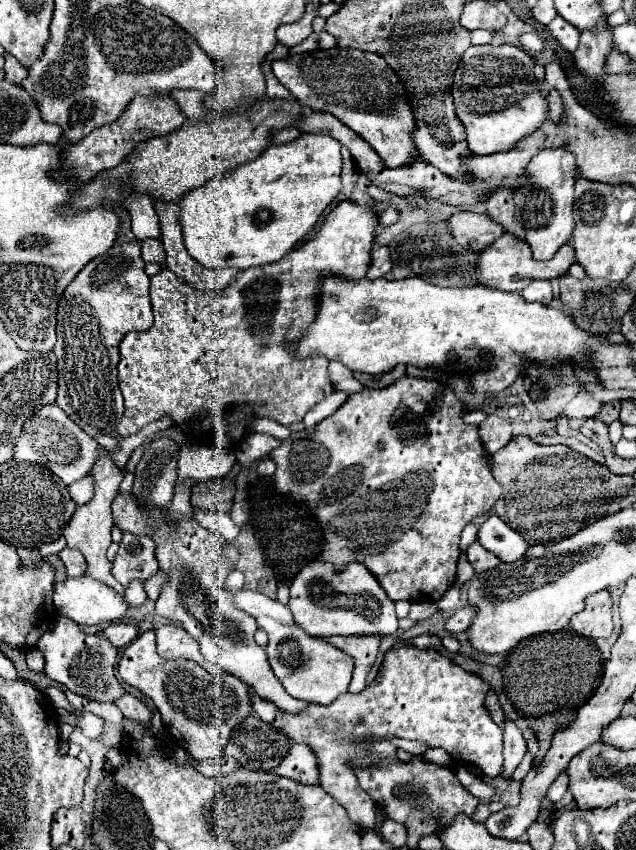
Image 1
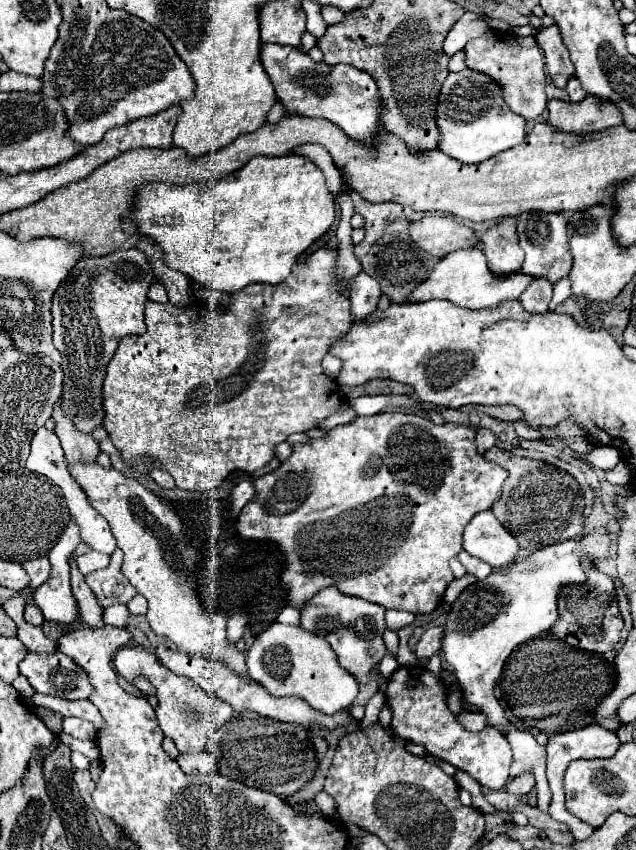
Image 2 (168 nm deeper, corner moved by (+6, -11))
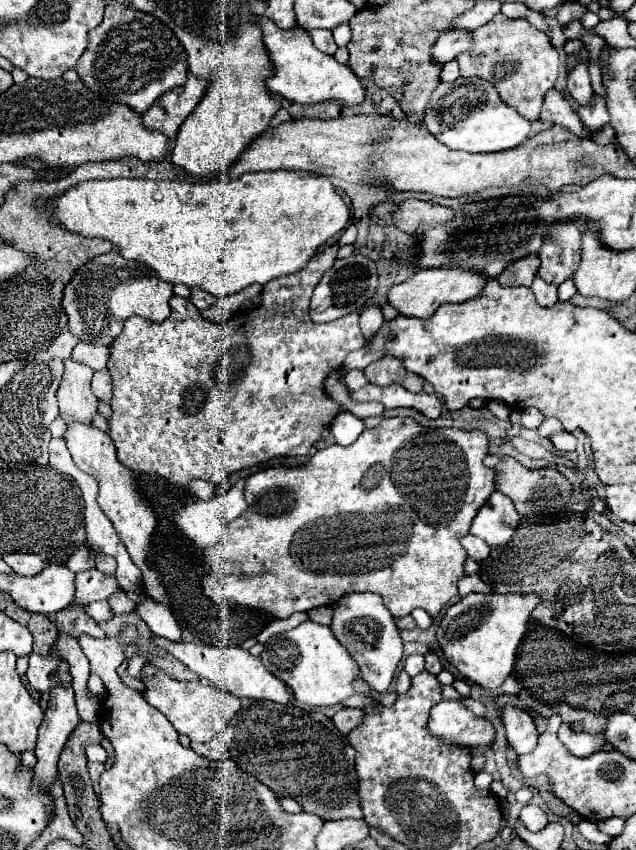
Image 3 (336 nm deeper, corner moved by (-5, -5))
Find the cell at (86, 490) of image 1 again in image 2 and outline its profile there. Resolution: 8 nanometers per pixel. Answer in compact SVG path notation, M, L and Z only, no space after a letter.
M74 521L68 523L62 539L52 547L48 559L52 563L50 577L34 591L34 605L42 611L46 621L60 621L74 625L78 619L76 599L70 591L68 555L78 547L80 535Z

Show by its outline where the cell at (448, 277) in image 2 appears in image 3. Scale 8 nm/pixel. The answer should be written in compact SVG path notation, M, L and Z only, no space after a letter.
M433 267L433 269L423 269L415 277L411 277L407 281L395 285L389 291L389 303L395 305L401 315L427 319L443 303L465 303L469 299L479 297L483 293L487 281L489 281L489 277L485 273L467 271L467 269L461 269L461 267Z

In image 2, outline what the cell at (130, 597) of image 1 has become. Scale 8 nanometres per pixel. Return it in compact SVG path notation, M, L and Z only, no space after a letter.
M112 605L112 607L106 607L104 609L104 623L106 625L126 625L126 619L128 619L130 611L126 605Z

